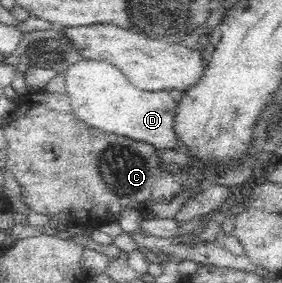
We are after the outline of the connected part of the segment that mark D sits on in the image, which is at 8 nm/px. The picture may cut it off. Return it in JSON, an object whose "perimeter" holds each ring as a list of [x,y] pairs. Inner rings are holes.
{"perimeter":[[[82,58],[69,65],[62,74],[72,112],[89,128],[148,143],[158,150],[184,150],[173,132],[177,102],[169,91],[142,91],[134,87],[115,65],[105,61]]]}

